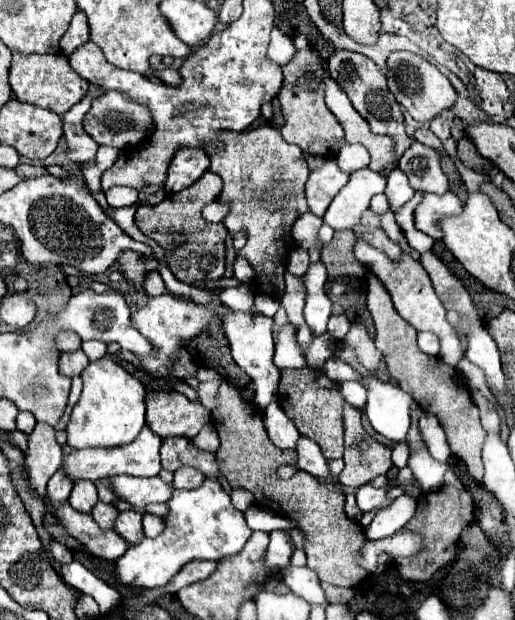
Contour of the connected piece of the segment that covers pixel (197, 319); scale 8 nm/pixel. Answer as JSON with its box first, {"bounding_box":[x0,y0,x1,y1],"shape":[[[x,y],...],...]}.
{"bounding_box":[133,293,215,377],"shape":[[[163,293],[161,297],[153,297],[147,301],[145,307],[139,307],[135,313],[133,313],[133,325],[149,339],[153,341],[153,345],[159,349],[155,355],[151,357],[143,357],[141,359],[141,365],[143,369],[151,375],[151,377],[165,377],[165,375],[171,375],[167,371],[167,359],[171,355],[175,355],[181,347],[183,347],[183,341],[187,339],[193,339],[195,335],[203,333],[205,329],[211,327],[213,323],[213,317],[215,317],[215,311],[207,305],[197,305],[197,303],[185,303],[185,301],[179,301],[175,297],[171,297],[169,293]]]}

